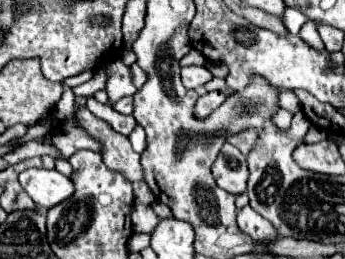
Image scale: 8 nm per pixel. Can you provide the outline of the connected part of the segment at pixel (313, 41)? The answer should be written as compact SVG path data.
M308 20L304 26L302 26L302 30L298 32L298 36L306 42L306 44L310 44L310 46L314 46L314 50L318 48L318 50L324 50L324 46L322 46L322 38L318 38L318 30L316 30L316 22L312 22L312 20Z

